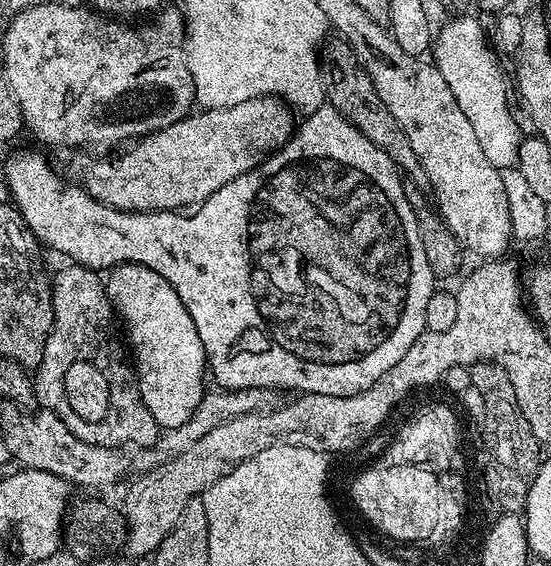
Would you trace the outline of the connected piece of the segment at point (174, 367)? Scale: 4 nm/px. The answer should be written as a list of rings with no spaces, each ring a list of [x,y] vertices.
[[[116,264],[106,277],[107,297],[118,319],[127,327],[125,340],[133,357],[133,371],[139,382],[141,398],[160,429],[170,430],[189,422],[203,401],[203,375],[208,375],[205,346],[193,326],[189,310],[183,308],[177,290],[161,274],[144,264]]]

